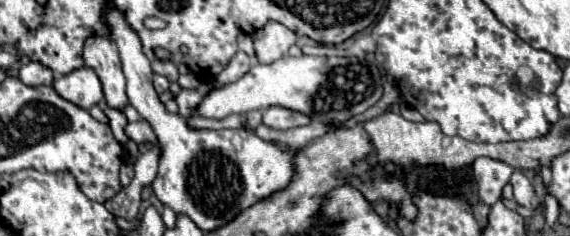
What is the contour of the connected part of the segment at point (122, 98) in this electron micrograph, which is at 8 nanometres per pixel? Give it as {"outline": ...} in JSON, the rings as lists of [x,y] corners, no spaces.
{"outline":[[[99,35],[89,37],[83,49],[83,59],[85,65],[91,67],[101,79],[107,105],[111,109],[123,111],[129,105],[129,101],[125,93],[125,77],[119,65],[119,51],[115,49],[113,41]]]}

